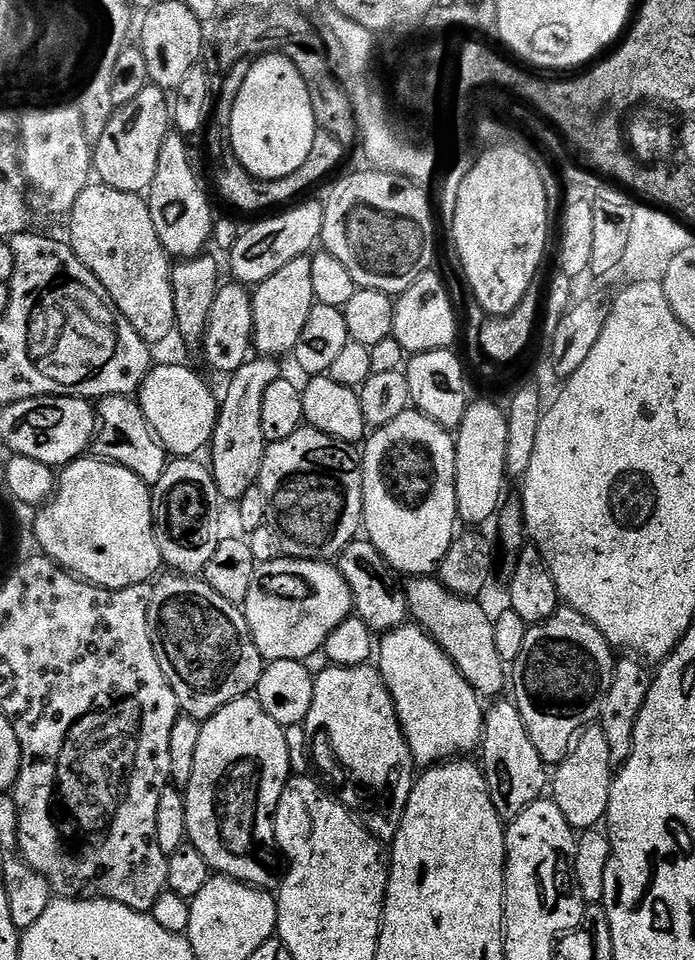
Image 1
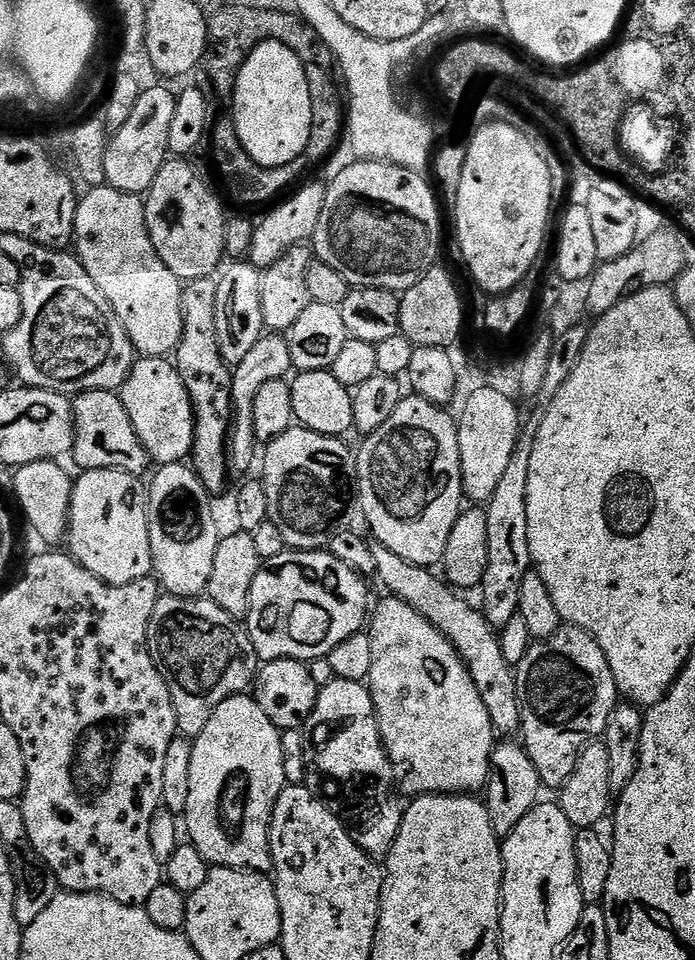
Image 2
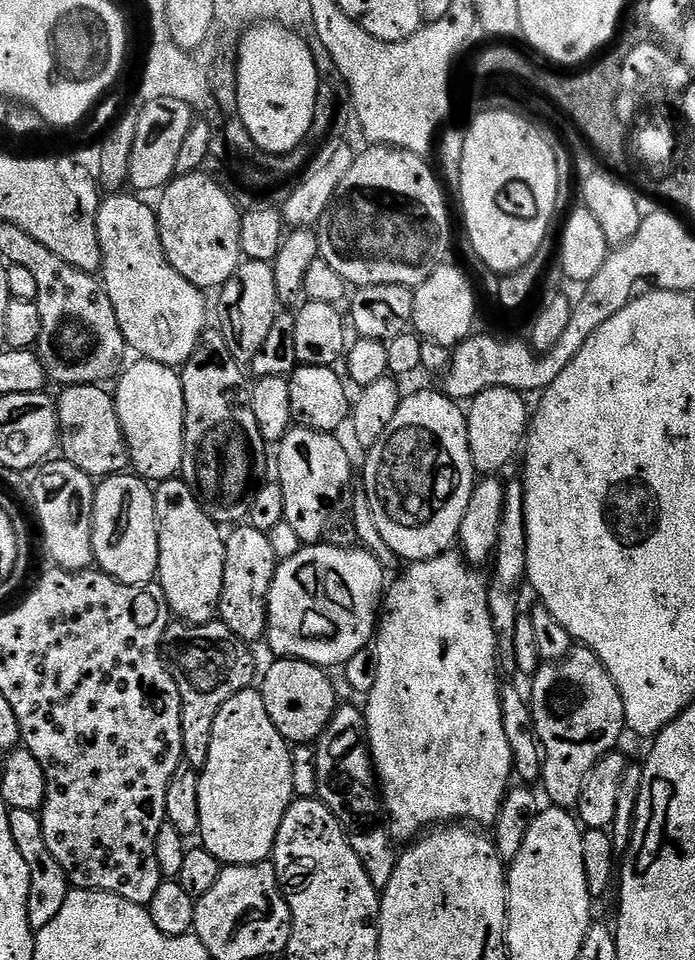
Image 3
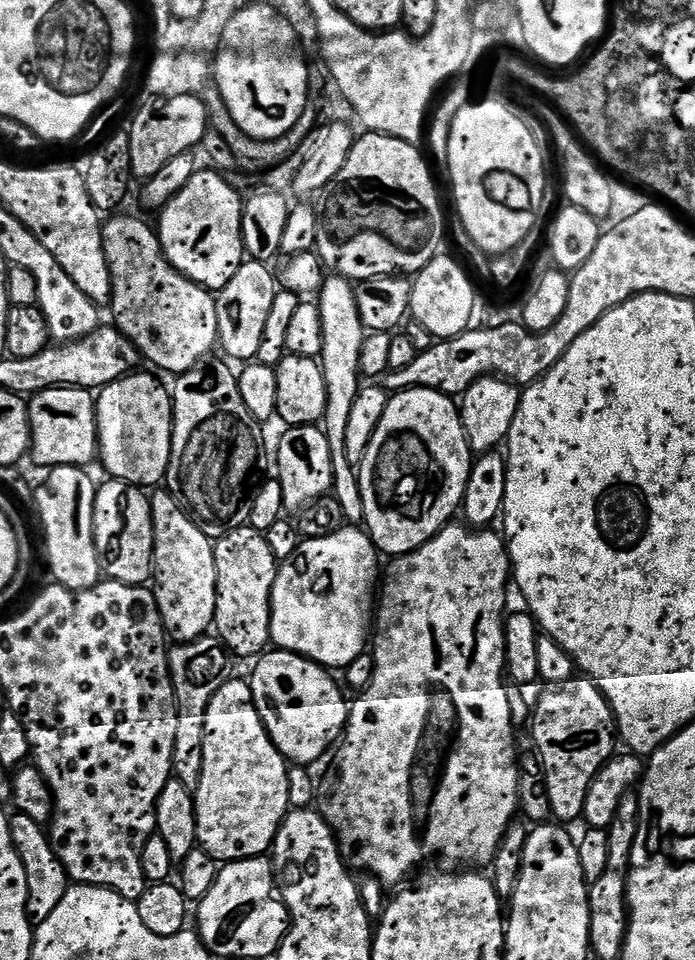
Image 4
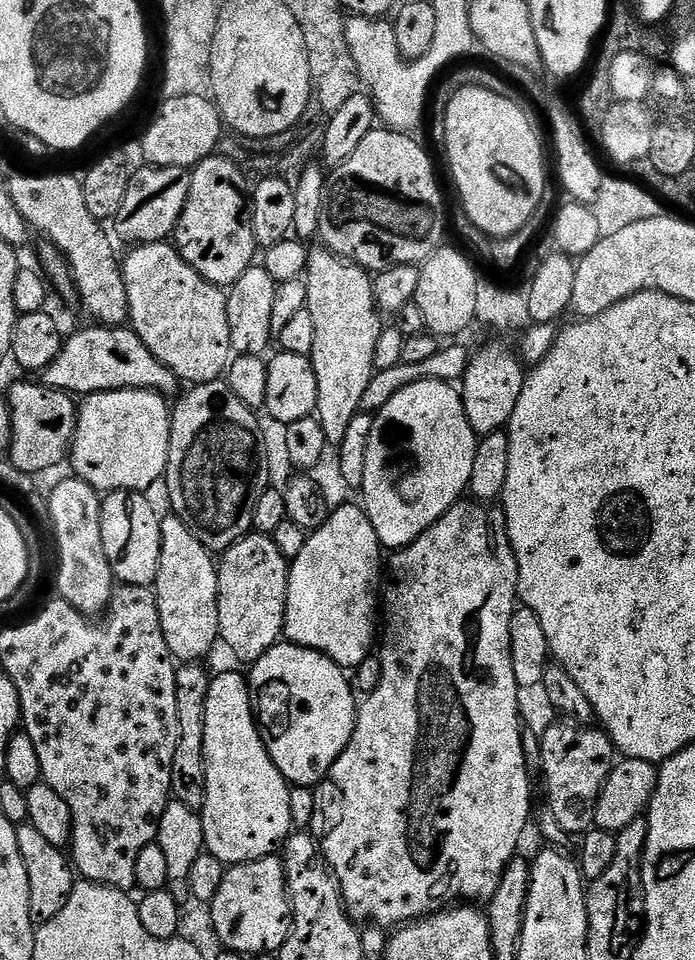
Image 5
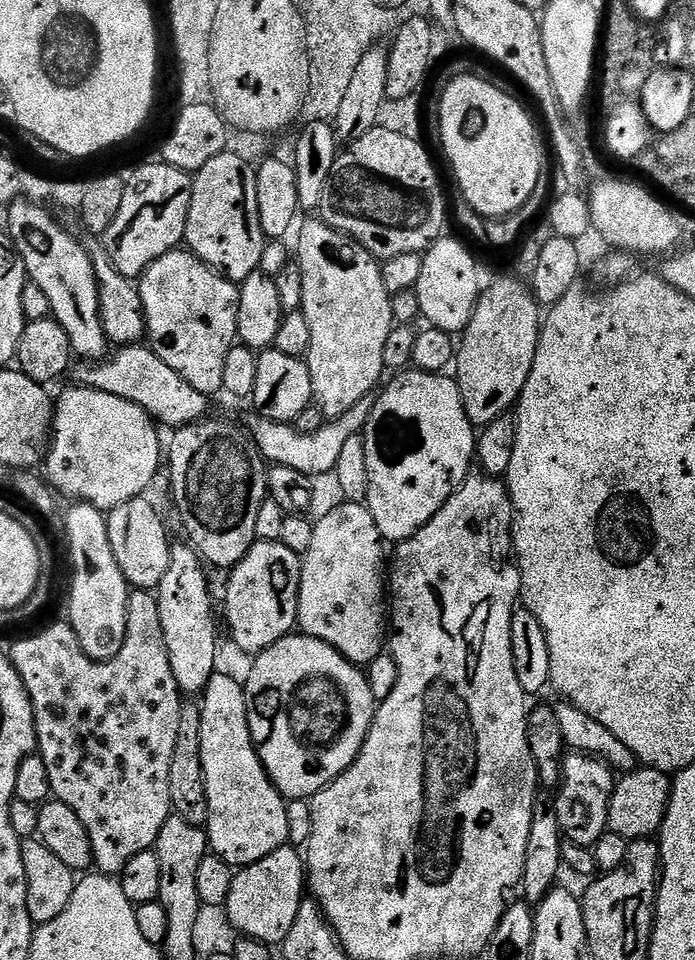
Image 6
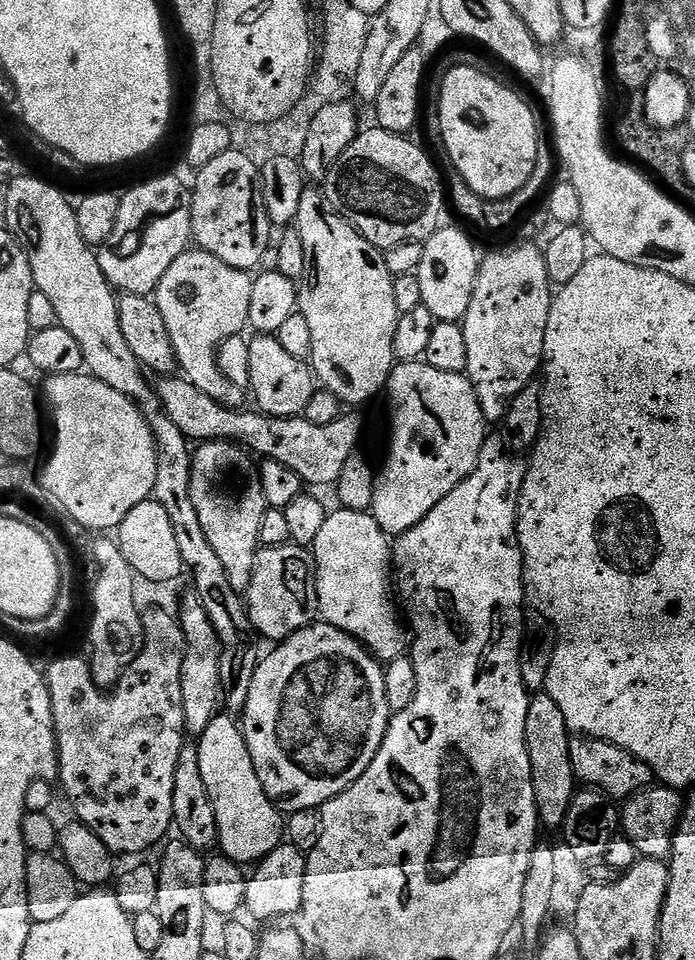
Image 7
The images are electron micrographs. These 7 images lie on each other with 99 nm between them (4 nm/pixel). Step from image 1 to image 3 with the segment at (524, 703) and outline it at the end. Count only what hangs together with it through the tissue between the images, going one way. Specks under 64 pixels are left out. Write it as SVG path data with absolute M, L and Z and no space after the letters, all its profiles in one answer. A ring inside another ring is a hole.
M583 646L573 647L572 651L563 660L544 662L537 667L532 680L532 698L530 696L530 709L532 730L542 753L540 765L540 780L544 784L544 792L548 795L547 803L557 808L575 809L582 782L586 774L602 757L617 747L616 739L620 731L625 731L624 707L610 678L610 674L602 666L602 662L589 648Z

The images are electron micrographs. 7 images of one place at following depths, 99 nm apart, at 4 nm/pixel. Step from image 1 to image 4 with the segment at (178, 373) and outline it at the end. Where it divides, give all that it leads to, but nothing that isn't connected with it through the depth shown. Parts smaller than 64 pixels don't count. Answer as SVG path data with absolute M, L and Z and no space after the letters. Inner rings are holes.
M144 370L133 371L131 376L99 389L96 396L96 425L98 426L98 460L104 463L107 475L114 480L124 480L145 490L151 489L165 479L168 474L168 463L172 453L172 394L167 387L163 388Z

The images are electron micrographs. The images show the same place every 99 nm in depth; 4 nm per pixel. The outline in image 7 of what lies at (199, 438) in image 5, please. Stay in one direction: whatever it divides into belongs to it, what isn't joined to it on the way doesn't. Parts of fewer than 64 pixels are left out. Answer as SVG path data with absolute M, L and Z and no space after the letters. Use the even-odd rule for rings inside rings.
M226 440L201 443L192 453L190 502L194 502L198 523L226 569L230 586L235 592L247 593L256 554L261 547L258 526L262 526L262 514L269 508L257 461L240 445Z

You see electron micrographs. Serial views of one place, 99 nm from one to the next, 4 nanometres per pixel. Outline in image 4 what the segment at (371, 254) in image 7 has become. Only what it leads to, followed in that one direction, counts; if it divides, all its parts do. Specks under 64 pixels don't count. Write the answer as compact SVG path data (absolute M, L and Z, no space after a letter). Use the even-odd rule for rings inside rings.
M329 275L318 293L318 307L322 318L324 341L318 357L320 369L326 378L326 410L322 427L326 442L330 442L330 462L333 469L340 470L348 464L346 458L346 421L354 406L354 398L360 393L362 377L360 375L360 351L366 335L362 318L358 314L356 289L353 281L343 276Z

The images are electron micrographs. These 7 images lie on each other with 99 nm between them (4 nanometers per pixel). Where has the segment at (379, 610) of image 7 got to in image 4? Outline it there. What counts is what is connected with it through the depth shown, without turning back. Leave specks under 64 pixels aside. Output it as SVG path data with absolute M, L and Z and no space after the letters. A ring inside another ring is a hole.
M345 526L329 536L299 542L296 553L285 564L283 561L276 573L271 643L277 649L297 652L326 669L347 669L354 658L365 655L370 644L374 597L378 592L378 549L360 526Z

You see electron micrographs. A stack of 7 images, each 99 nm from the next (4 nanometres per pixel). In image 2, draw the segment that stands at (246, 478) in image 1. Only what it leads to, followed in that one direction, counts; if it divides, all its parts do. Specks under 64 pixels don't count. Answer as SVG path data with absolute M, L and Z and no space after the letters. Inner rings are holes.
M265 334L261 336L258 342L254 342L250 354L246 354L246 358L242 358L242 362L238 362L232 368L232 424L228 427L228 471L233 477L240 476L244 478L249 475L248 472L252 468L252 463L258 460L258 441L254 434L254 397L258 394L258 390L262 390L262 386L266 386L266 382L274 382L275 380L283 380L289 373L293 371L292 359L290 358L290 346L287 339L280 334Z

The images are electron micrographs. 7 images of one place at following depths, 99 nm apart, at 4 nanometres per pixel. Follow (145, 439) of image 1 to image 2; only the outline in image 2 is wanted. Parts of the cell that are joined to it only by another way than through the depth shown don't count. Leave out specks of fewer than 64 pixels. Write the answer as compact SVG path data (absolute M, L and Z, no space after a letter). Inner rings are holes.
M81 392L72 400L72 451L71 459L76 459L77 469L122 470L137 478L150 467L148 452L145 451L126 408L122 406L116 392Z

